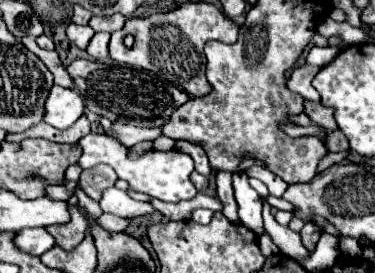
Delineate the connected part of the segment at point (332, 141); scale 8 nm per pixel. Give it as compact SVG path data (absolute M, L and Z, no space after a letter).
M342 130L328 132L326 148L328 148L330 152L344 152L344 150L350 150L350 146L348 146L348 138L344 136L344 132L342 132Z

